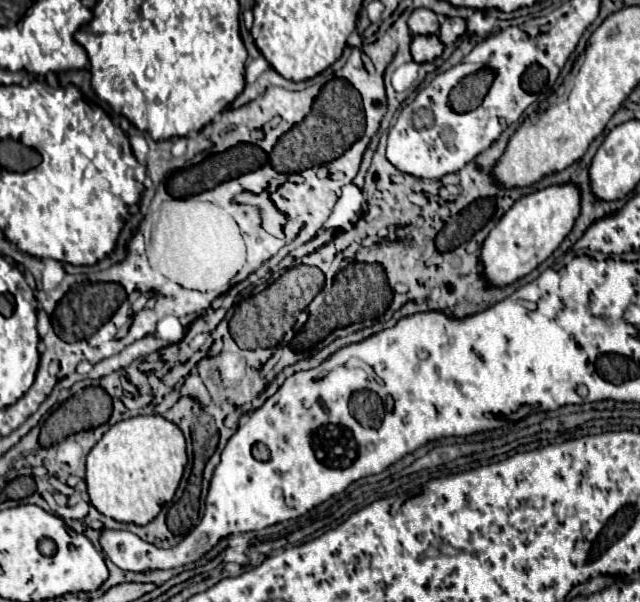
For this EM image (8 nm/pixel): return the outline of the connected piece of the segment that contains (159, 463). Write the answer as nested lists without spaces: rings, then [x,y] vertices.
[[[145,415],[145,417],[131,417],[125,421],[115,423],[103,437],[101,441],[91,449],[91,453],[87,455],[87,475],[85,475],[85,483],[89,489],[89,497],[93,507],[119,521],[119,523],[135,523],[135,525],[147,525],[149,521],[153,521],[159,511],[161,505],[165,501],[171,501],[183,469],[187,465],[187,447],[185,447],[185,437],[181,433],[181,429],[167,421],[161,415]]]

